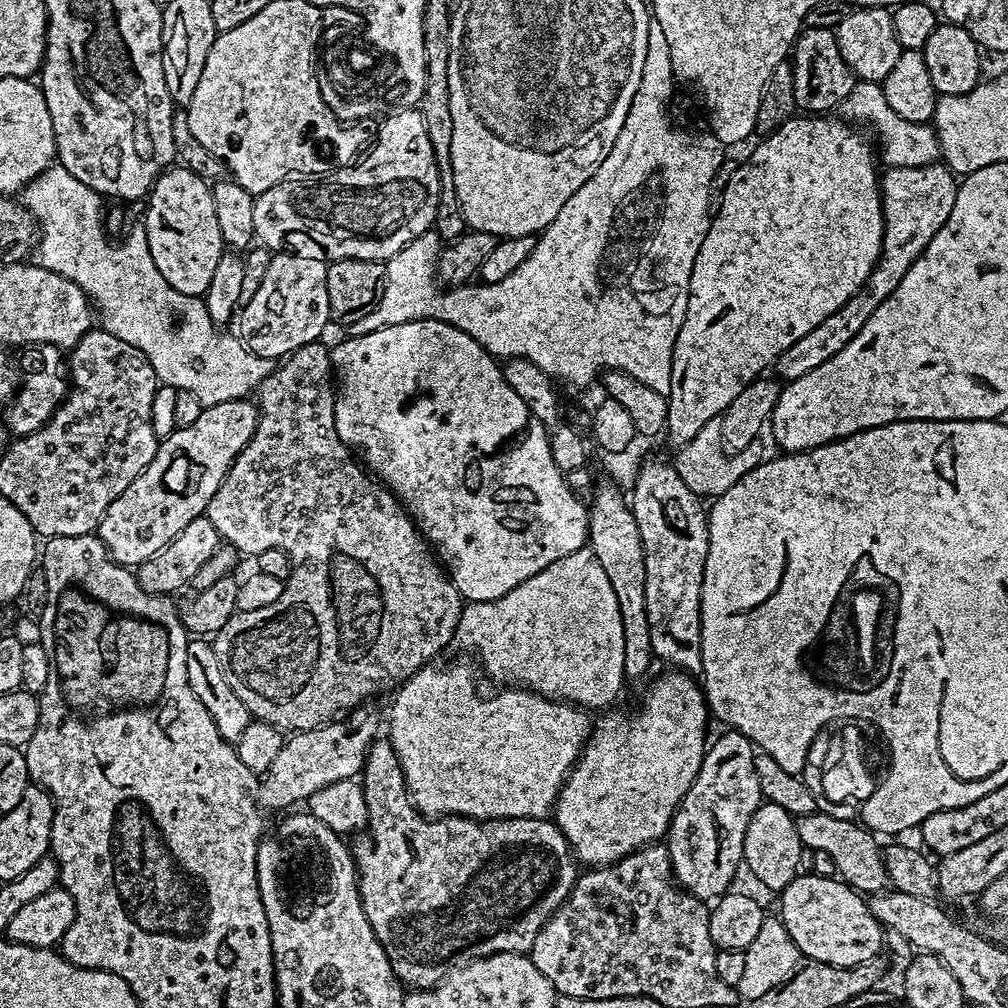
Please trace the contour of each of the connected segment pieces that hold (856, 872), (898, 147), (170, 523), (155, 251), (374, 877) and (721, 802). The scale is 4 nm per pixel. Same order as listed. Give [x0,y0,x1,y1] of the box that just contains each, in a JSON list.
[[795,810,889,894],[838,80,941,168],[98,399,257,566],[142,167,226,297],[350,738,578,990],[666,730,762,902]]

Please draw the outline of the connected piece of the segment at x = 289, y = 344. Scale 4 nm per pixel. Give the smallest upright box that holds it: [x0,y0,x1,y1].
[238,252,330,362]

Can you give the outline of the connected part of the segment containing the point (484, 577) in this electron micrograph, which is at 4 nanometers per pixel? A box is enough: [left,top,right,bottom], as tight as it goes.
[331,320,588,603]

